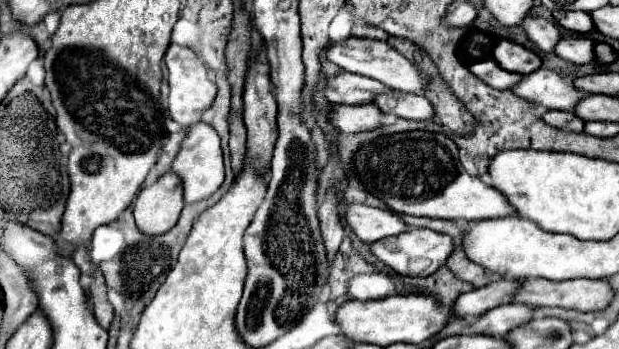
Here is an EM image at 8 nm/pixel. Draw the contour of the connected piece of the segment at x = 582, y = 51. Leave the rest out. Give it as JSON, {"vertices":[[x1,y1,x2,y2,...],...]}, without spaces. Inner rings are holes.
{"vertices":[[588,37,560,39,554,53,574,65,584,65,594,61,594,41]]}

